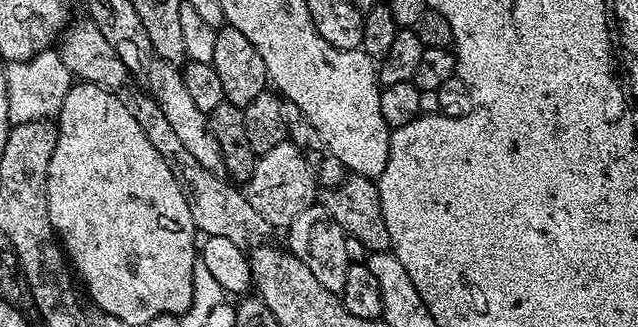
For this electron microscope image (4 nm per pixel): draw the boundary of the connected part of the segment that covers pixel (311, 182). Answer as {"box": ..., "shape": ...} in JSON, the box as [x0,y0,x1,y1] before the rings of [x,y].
{"box":[246,140,318,227],"shape":[[[286,140],[278,144],[278,148],[270,148],[270,152],[259,155],[254,176],[250,176],[246,184],[246,197],[250,208],[254,208],[254,212],[258,212],[258,216],[262,216],[269,227],[288,227],[294,216],[306,212],[306,208],[313,206],[318,198],[316,173],[312,171],[307,153]]]}

